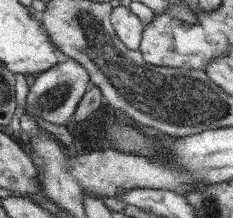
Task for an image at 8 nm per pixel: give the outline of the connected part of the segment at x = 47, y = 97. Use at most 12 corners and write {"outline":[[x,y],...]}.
{"outline":[[68,59],[36,75],[24,111],[66,125],[90,87]]}

